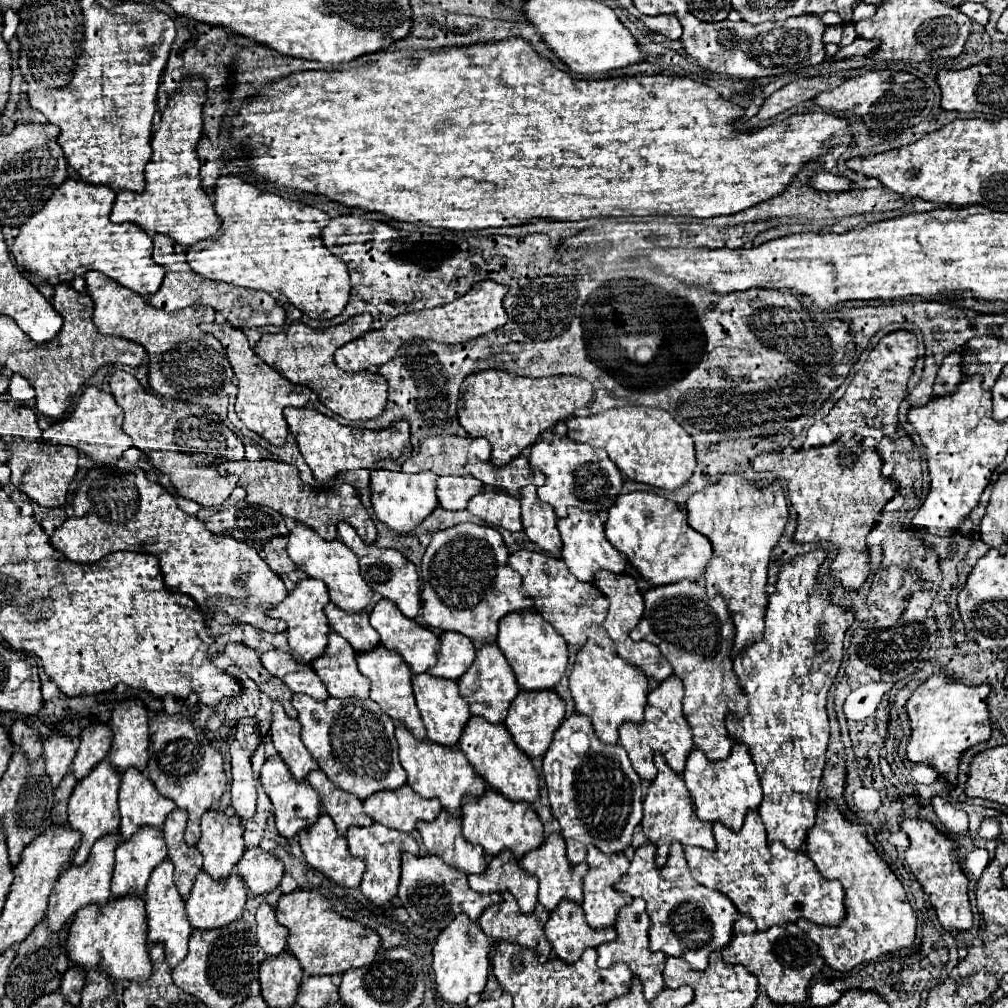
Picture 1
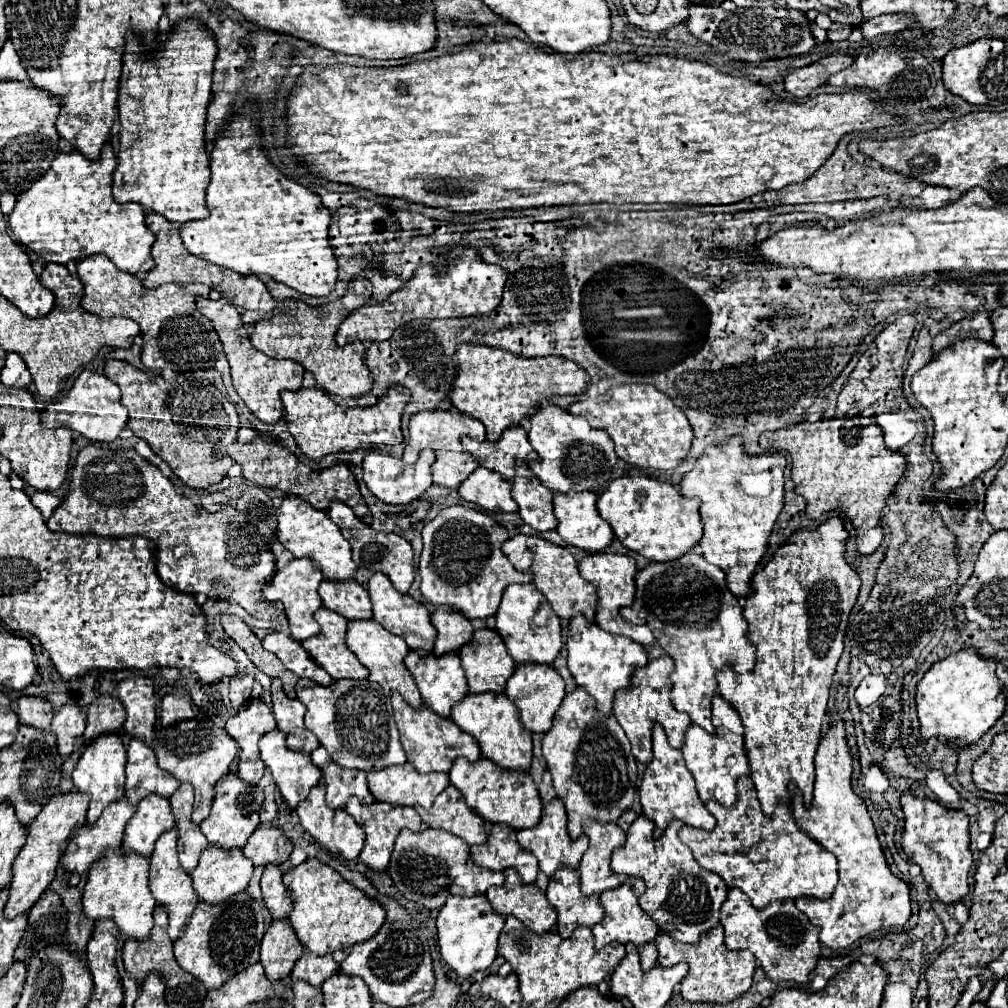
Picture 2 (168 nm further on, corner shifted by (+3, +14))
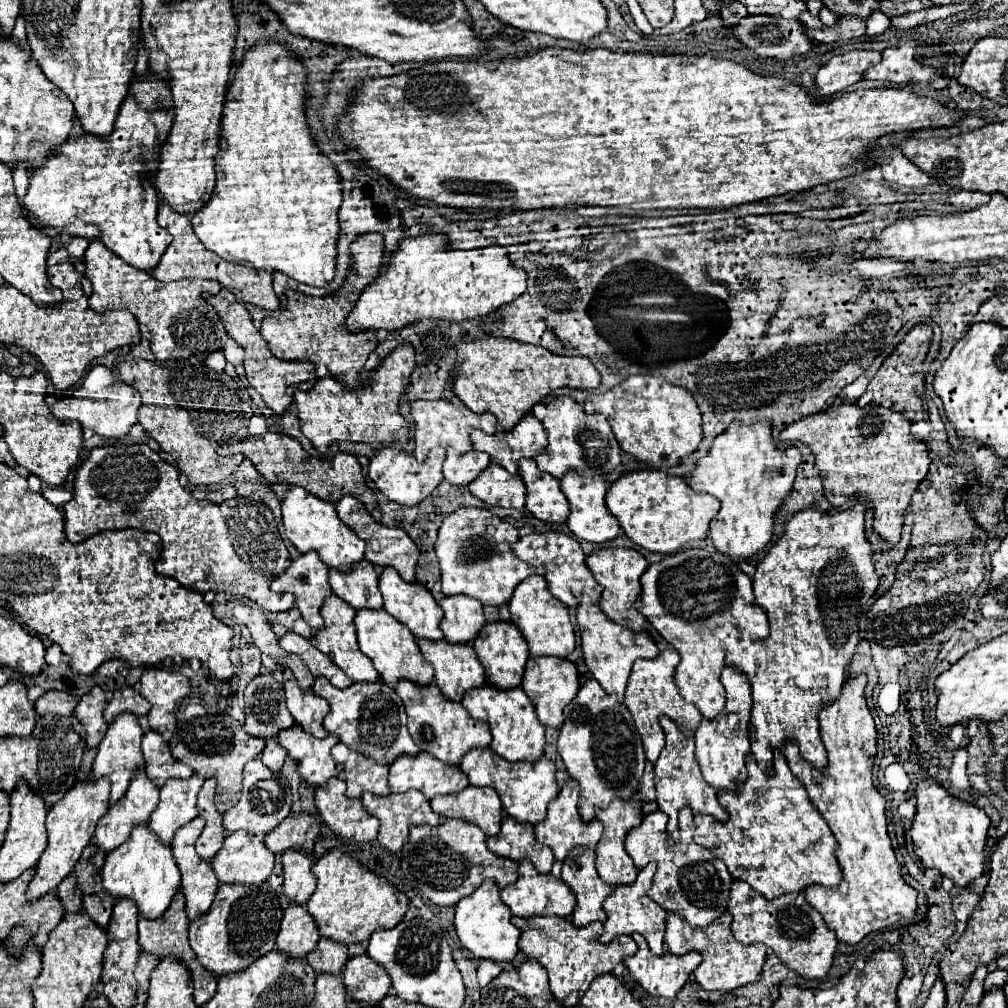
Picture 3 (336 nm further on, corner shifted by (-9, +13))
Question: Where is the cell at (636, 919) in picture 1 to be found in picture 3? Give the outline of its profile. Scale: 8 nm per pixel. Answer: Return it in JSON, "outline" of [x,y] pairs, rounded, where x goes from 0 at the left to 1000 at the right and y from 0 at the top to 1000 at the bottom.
{"outline":[[[645,855],[641,861],[637,861],[633,865],[631,875],[627,875],[627,879],[609,879],[609,885],[599,893],[599,905],[601,905],[601,915],[599,915],[599,927],[595,929],[595,935],[603,935],[615,927],[629,927],[635,925],[645,942],[649,946],[657,946],[659,944],[659,921],[661,921],[661,903],[657,899],[653,899],[647,891],[641,889],[641,883],[647,879],[647,869],[651,865],[651,857]]]}

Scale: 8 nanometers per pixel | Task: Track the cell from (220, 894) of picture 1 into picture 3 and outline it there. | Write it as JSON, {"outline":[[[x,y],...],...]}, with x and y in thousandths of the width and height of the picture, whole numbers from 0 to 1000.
{"outline":[[[240,823],[224,829],[210,859],[218,877],[258,877],[270,867],[272,847],[258,829]]]}

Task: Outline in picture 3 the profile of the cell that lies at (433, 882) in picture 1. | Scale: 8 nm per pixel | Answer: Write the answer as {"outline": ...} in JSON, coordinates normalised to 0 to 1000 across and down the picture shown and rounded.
{"outline":[[[442,812],[438,813],[435,819],[409,819],[407,823],[407,831],[399,841],[399,865],[401,869],[411,877],[411,881],[425,891],[431,897],[452,897],[456,891],[466,889],[482,871],[490,871],[494,875],[496,881],[512,875],[514,871],[514,857],[510,853],[498,851],[488,847],[482,841],[482,829],[476,821],[472,821],[470,817],[462,815],[462,813],[450,813],[450,812]]]}

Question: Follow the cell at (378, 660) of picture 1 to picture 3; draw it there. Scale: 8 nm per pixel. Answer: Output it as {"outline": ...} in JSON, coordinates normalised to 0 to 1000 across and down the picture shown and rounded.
{"outline":[[[381,603],[377,605],[355,605],[353,613],[353,629],[355,629],[355,639],[357,645],[371,657],[371,663],[379,671],[379,675],[385,681],[393,681],[395,675],[405,673],[409,677],[417,679],[427,679],[431,677],[431,665],[425,657],[421,657],[421,651],[417,649],[417,643],[413,641],[413,633],[399,617],[393,617]]]}

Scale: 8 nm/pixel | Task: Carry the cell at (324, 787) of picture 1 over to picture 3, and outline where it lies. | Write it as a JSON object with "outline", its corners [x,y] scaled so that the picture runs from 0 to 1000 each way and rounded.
{"outline":[[[339,736],[329,742],[329,750],[341,758],[341,772],[343,772],[343,790],[345,792],[357,792],[361,786],[369,786],[375,790],[385,790],[385,758],[377,758],[371,752],[365,752],[353,744],[345,744]]]}

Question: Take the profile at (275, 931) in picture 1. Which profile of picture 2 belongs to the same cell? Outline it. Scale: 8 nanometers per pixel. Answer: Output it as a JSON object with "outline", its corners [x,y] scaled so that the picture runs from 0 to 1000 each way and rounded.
{"outline":[[[266,858],[262,862],[260,874],[260,890],[262,890],[262,898],[270,908],[270,914],[280,914],[286,912],[288,904],[290,904],[290,892],[286,888],[286,884],[280,878],[280,864],[274,858]]]}

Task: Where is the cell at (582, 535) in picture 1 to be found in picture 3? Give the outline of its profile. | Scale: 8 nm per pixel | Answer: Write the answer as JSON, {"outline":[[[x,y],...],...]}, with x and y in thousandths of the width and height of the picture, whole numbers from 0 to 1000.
{"outline":[[[563,468],[556,476],[556,482],[558,482],[558,488],[562,490],[562,494],[565,498],[565,512],[563,512],[562,520],[571,534],[597,540],[597,538],[609,536],[613,532],[615,522],[599,500],[599,490],[601,490],[601,476],[599,474],[575,474],[573,470]]]}

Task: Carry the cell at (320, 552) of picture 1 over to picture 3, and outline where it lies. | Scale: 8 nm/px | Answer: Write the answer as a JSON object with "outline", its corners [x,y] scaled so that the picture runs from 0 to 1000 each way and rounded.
{"outline":[[[290,482],[284,492],[280,494],[280,516],[286,536],[298,546],[298,548],[315,548],[317,556],[335,565],[347,565],[349,560],[357,558],[361,554],[361,538],[335,514],[331,502],[327,498],[321,498],[308,488],[304,488],[300,482]]]}

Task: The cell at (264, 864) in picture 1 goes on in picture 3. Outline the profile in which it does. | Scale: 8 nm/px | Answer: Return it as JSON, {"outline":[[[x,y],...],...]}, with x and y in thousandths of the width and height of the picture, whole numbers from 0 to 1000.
{"outline":[[[296,806],[282,812],[282,815],[274,819],[274,823],[266,825],[262,833],[266,843],[272,847],[280,847],[286,841],[300,841],[304,845],[310,845],[310,839],[317,829],[317,821],[319,815],[315,810]]]}

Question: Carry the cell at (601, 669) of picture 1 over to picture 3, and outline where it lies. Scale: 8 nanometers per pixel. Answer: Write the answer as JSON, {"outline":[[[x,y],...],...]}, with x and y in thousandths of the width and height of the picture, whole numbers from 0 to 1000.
{"outline":[[[575,599],[571,603],[571,615],[575,621],[575,631],[577,631],[579,657],[585,665],[585,669],[595,677],[595,681],[603,688],[611,688],[613,696],[617,696],[629,655],[653,651],[653,643],[651,643],[649,635],[645,633],[645,629],[641,625],[629,627],[629,625],[623,625],[621,621],[615,621],[615,619],[603,615],[603,611],[591,599],[587,599],[587,601]]]}

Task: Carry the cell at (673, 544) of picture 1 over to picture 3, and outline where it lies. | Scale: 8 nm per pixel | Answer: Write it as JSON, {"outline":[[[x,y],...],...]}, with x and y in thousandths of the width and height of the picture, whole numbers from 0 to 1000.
{"outline":[[[655,466],[617,470],[601,488],[601,502],[627,538],[657,550],[669,550],[679,540],[700,534],[702,520],[714,506],[714,498],[708,492],[688,488],[679,474]]]}

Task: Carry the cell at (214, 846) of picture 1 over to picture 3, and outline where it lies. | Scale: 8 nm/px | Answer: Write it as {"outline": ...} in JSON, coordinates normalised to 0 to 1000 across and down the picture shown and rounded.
{"outline":[[[252,752],[242,762],[242,776],[240,776],[240,790],[232,802],[228,802],[222,808],[222,821],[224,825],[234,823],[246,823],[250,827],[264,829],[268,823],[272,823],[290,804],[290,786],[288,778],[282,772],[282,780],[276,776],[276,770],[270,768],[258,752]]]}

